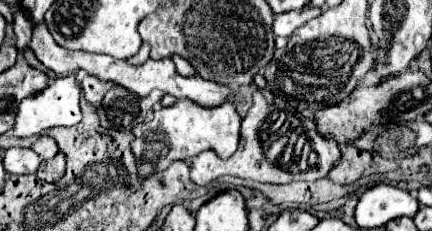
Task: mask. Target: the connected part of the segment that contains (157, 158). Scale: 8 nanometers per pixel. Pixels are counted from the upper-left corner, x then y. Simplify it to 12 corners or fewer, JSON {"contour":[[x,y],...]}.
{"contour":[[232,99],[154,111],[132,141],[138,175],[204,149],[230,157],[240,123]]}

